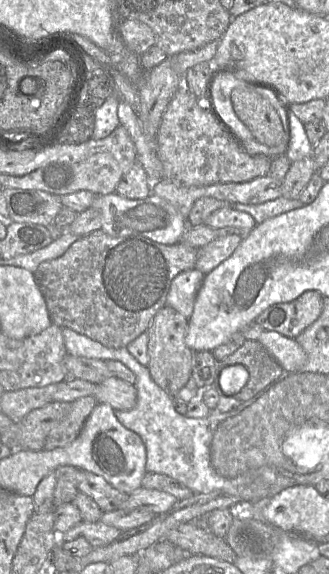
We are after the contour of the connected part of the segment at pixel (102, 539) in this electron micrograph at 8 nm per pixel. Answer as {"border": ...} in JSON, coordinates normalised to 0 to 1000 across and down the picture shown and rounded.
{"border":[[[246,908],[237,915],[219,918],[188,930],[176,930],[179,944],[219,943],[240,936],[258,937],[271,948],[289,953],[307,953],[347,943],[371,925],[322,915],[307,908],[274,911]]]}

